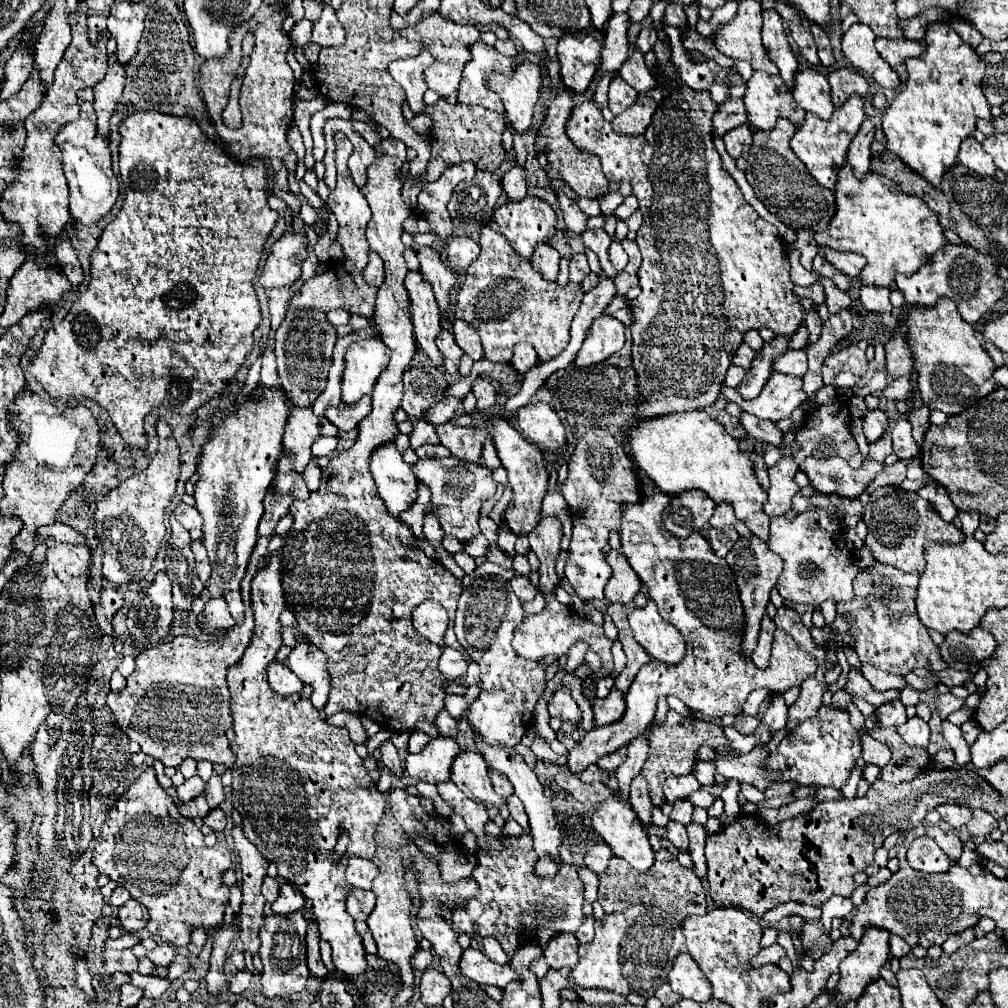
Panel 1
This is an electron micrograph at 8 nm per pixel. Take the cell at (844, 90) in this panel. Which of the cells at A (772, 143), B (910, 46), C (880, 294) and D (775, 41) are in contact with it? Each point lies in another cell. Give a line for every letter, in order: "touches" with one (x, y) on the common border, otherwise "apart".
A: apart
B: apart
C: apart
D: apart

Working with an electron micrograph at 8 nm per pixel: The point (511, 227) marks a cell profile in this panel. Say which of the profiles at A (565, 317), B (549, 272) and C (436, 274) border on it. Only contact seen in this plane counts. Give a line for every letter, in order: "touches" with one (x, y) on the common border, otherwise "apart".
A: touches (508, 242)
B: touches (536, 246)
C: apart

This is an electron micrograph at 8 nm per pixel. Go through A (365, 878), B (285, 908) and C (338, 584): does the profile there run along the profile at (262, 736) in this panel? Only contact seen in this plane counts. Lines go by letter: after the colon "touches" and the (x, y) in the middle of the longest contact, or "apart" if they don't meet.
A: touches (347, 866)
B: touches (296, 888)
C: touches (282, 581)

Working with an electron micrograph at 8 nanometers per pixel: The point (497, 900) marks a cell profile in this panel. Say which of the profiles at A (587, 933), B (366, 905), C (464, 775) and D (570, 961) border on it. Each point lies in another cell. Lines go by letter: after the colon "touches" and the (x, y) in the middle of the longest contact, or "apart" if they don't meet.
A: touches (580, 925)
B: apart
C: touches (465, 794)
D: touches (557, 934)

